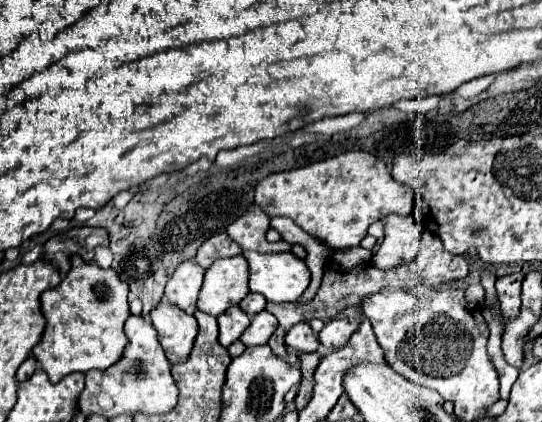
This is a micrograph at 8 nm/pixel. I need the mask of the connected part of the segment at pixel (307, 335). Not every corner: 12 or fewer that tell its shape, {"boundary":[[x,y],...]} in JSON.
{"boundary":[[308,323],[288,331],[286,345],[300,353],[318,349],[318,337]]}

